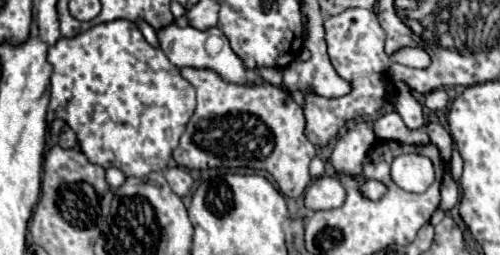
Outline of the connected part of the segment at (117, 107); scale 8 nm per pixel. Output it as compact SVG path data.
M117 19L99 23L73 39L61 37L49 47L49 63L53 65L53 75L47 121L63 119L77 133L81 151L91 163L101 165L103 169L117 167L127 177L145 177L167 167L171 153L179 145L195 111L195 89L179 75L179 69L161 49L153 49L145 41L135 23Z

